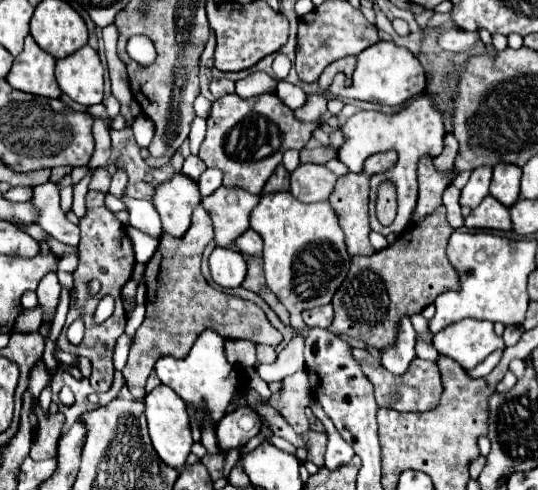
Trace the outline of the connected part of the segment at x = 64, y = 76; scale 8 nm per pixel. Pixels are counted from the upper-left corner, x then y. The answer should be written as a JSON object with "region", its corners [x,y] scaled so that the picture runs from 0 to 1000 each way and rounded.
{"region":[[[165,90],[132,114],[110,118],[102,159],[110,180],[154,216],[191,204],[191,135],[184,110]]]}

